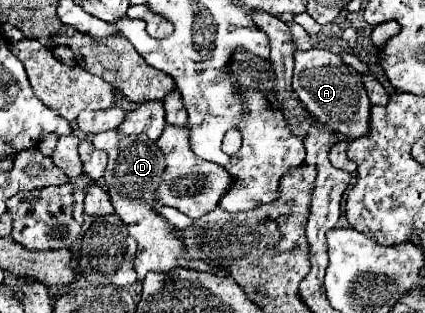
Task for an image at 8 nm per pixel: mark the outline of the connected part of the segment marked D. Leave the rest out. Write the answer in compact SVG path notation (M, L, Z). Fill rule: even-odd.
M103 131L89 137L97 149L105 149L109 155L109 163L105 169L105 187L115 207L115 213L127 225L129 235L137 241L137 257L135 257L135 271L139 281L145 279L149 271L167 273L173 267L187 267L197 271L211 271L215 275L229 275L227 269L219 269L207 265L207 261L195 261L187 257L187 249L183 249L183 237L175 235L175 227L155 211L155 189L159 189L159 181L163 179L163 153L159 153L159 145L147 137L147 133L139 133L139 137L123 137L113 131Z

